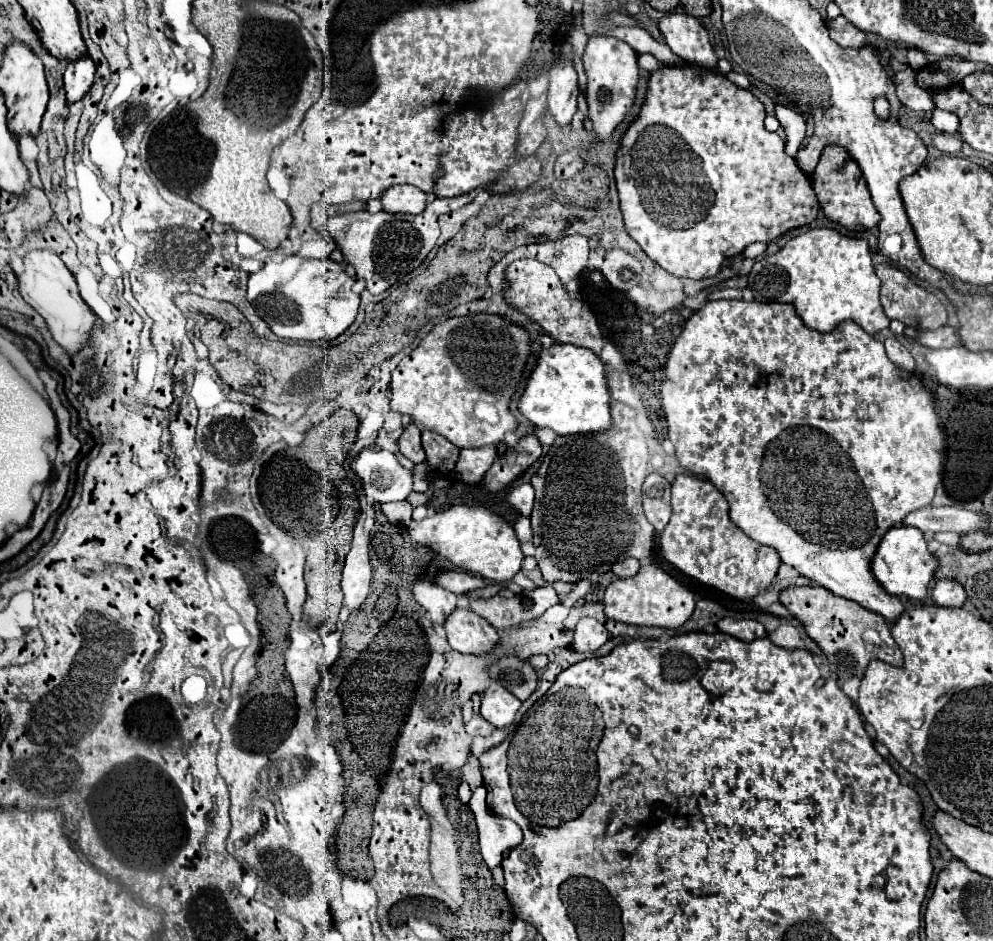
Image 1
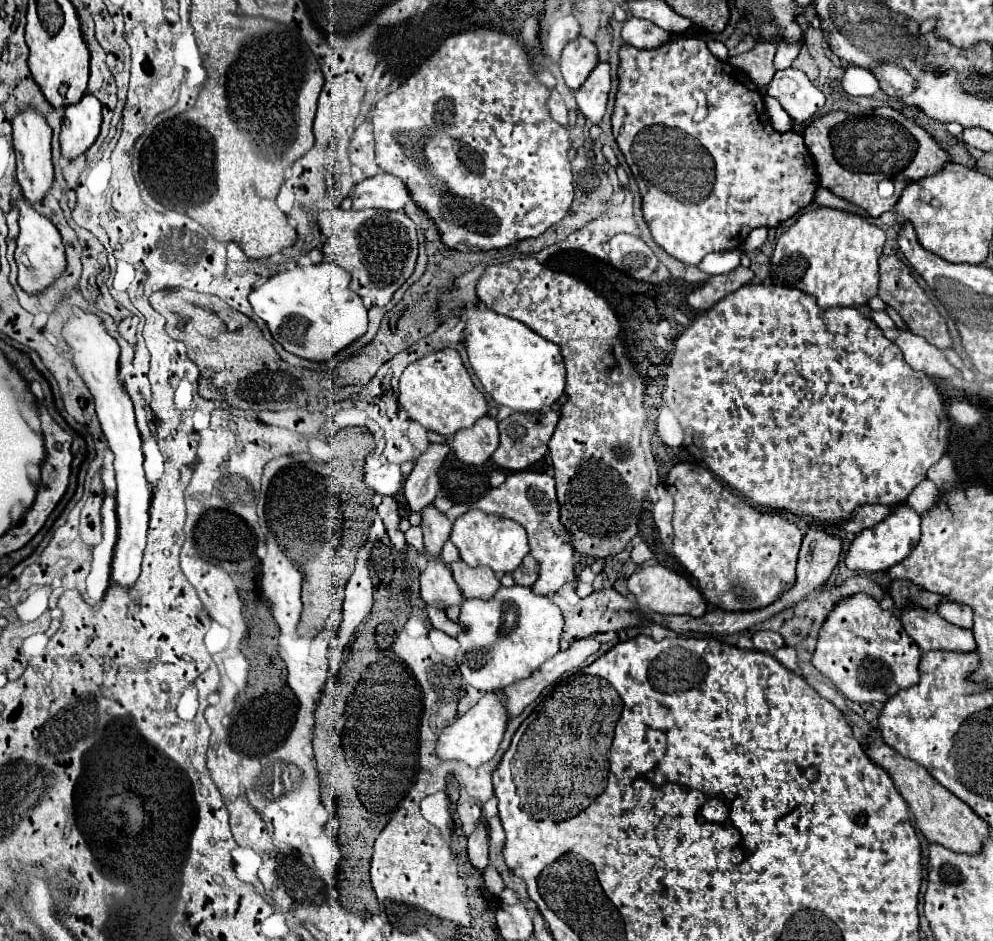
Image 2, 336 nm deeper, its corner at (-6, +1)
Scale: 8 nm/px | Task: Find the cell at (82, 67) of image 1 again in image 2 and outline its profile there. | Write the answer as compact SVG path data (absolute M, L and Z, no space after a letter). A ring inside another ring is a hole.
M86 93L80 99L80 103L68 105L64 111L60 133L62 157L74 161L76 157L84 155L96 141L100 133L100 123L102 123L102 105L94 95Z

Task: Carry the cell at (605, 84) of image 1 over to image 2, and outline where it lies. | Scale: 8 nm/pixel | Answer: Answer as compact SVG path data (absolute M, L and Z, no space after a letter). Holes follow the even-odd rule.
M598 63L596 69L584 81L584 85L576 91L576 103L580 113L594 125L598 125L604 117L608 91L610 91L610 65Z

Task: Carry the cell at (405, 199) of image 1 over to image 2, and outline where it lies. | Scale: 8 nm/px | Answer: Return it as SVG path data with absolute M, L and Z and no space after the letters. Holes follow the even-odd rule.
M378 173L362 183L354 185L352 191L352 207L354 209L388 209L398 211L410 201L410 193L406 185L394 175Z

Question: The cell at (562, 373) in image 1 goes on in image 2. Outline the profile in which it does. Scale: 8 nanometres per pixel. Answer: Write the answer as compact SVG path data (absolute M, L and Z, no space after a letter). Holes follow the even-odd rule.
M484 307L464 309L464 317L464 345L470 367L498 405L506 405L512 411L534 413L542 407L550 407L564 393L566 369L560 347L540 337L524 323Z

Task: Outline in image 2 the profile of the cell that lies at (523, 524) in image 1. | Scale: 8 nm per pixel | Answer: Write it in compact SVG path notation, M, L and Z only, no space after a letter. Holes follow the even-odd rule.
M514 585L500 587L488 601L464 599L458 625L462 625L462 633L456 635L460 643L456 665L462 677L478 691L500 691L514 681L530 677L546 659L560 651L558 639L564 617L548 597L534 595L530 587Z

